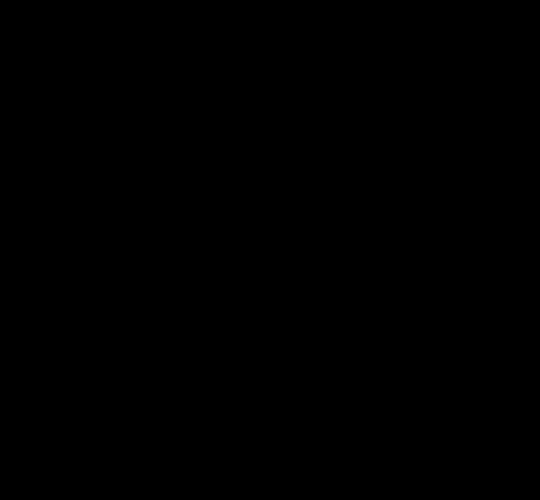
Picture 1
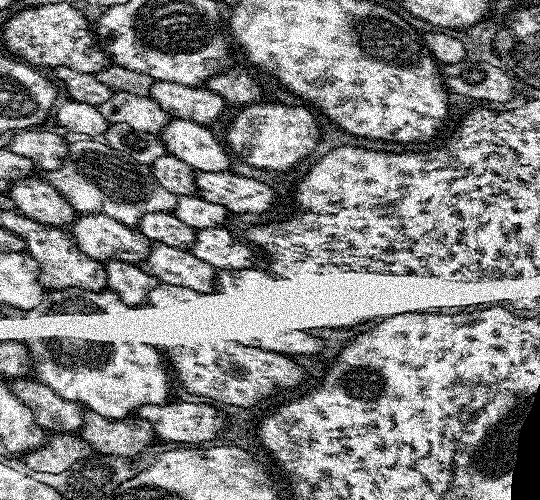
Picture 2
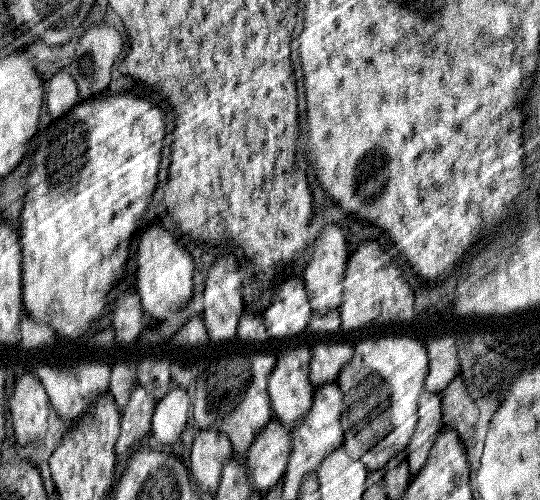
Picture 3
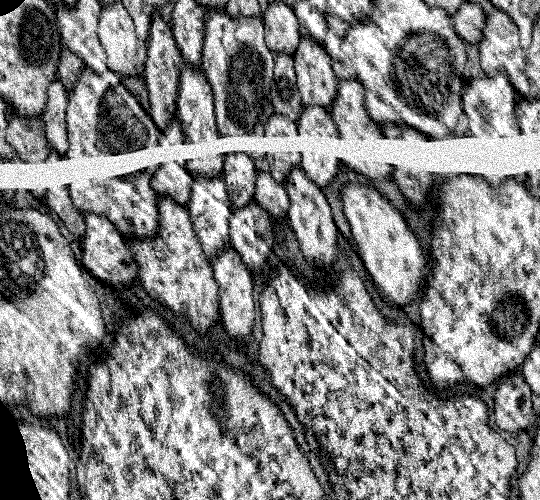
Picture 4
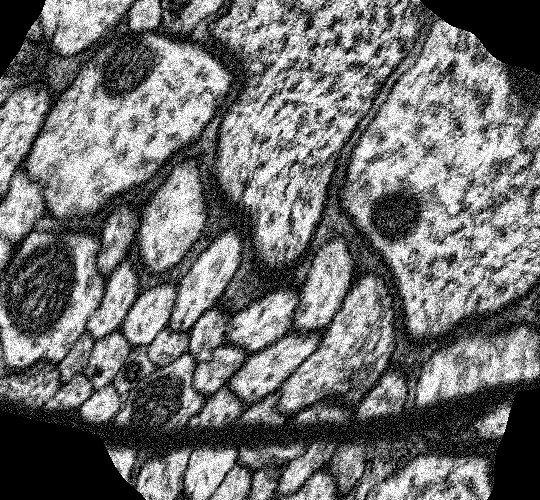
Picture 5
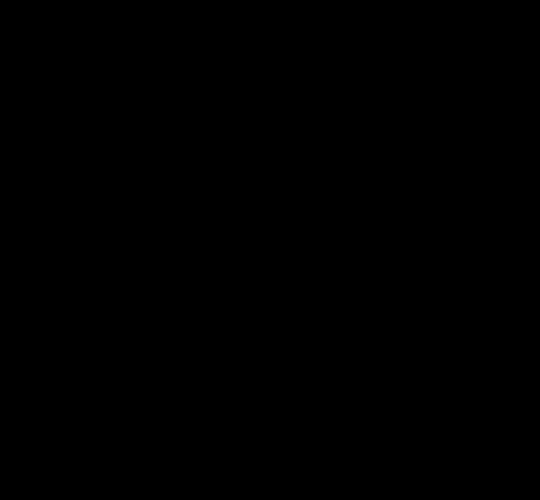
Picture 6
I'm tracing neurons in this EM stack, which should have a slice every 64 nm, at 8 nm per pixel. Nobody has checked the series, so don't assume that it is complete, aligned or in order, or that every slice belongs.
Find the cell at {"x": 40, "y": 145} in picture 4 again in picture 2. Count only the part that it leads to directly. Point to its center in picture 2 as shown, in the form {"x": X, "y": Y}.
{"x": 60, "y": 452}

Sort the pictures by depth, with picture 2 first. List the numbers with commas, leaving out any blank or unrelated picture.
2, 3, 5, 4

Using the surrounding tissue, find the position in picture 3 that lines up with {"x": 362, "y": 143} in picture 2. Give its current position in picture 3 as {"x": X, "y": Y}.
{"x": 162, "y": 180}

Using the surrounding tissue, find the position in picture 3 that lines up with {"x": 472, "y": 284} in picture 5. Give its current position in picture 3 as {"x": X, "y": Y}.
{"x": 464, "y": 196}

